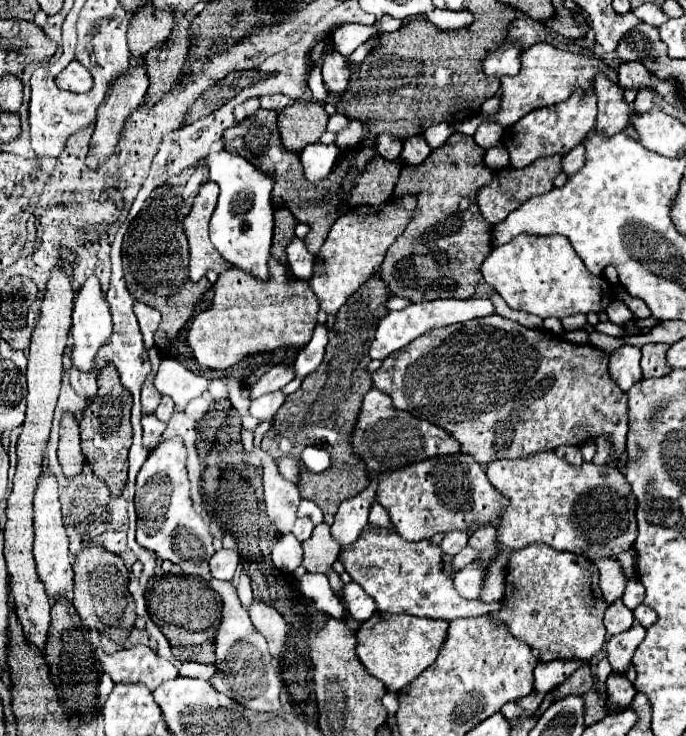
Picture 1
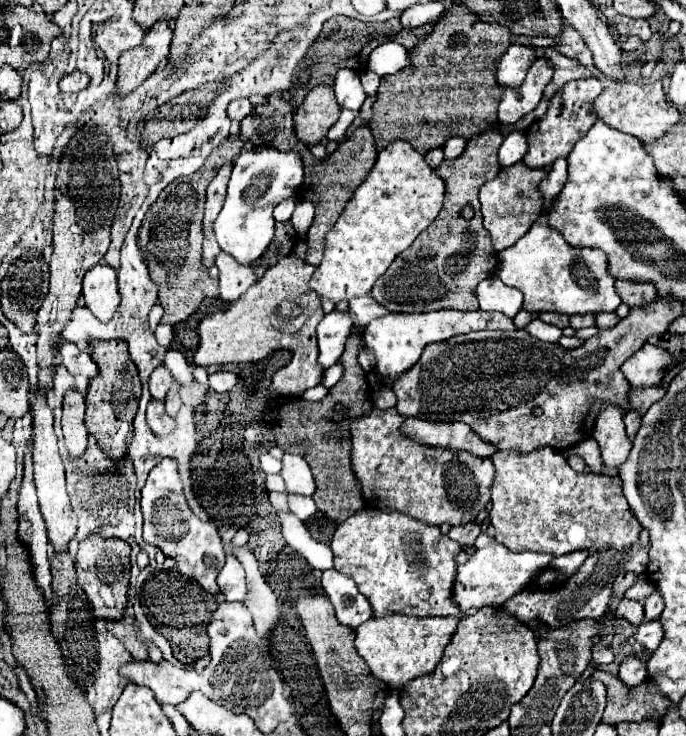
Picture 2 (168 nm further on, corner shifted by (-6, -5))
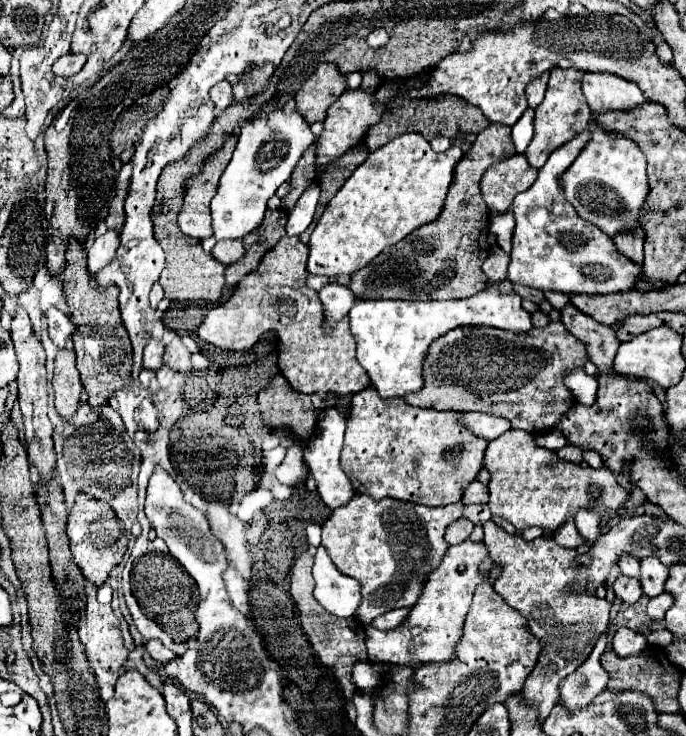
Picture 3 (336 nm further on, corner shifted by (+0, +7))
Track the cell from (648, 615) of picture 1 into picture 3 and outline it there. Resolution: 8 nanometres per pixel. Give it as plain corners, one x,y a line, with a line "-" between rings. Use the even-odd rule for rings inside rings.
648,556
646,560
640,560
640,582
646,596
654,598
662,594
666,576
668,576
666,566
656,556

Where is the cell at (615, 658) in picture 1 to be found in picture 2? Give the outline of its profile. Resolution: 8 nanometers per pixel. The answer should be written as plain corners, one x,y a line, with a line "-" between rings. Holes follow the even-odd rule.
652,620
652,622
642,622
642,624
638,626
638,630
636,630
636,634
634,634
634,640
636,640
642,648
646,648
646,650
652,652
652,650
658,648
662,636
664,636
664,630
662,630
660,622
658,622
658,620

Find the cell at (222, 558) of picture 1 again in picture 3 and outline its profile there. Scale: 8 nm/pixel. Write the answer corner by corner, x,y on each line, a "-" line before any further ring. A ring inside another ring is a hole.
230,566
224,574
224,580
226,580
226,588
230,592
230,598
234,602
234,606
244,614
244,616
250,616
250,606
248,606
248,586
242,578
236,576
234,568

